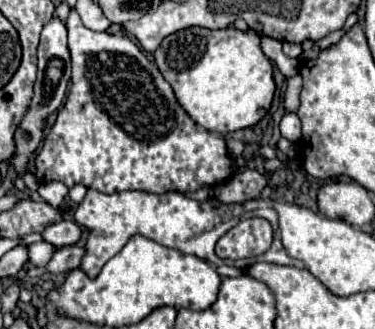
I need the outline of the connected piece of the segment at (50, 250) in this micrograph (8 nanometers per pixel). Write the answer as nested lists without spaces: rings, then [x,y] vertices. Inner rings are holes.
[[[41,241],[41,243],[33,243],[29,245],[29,261],[37,267],[43,267],[49,263],[49,259],[53,257],[55,253],[55,245],[47,243],[47,241]]]

